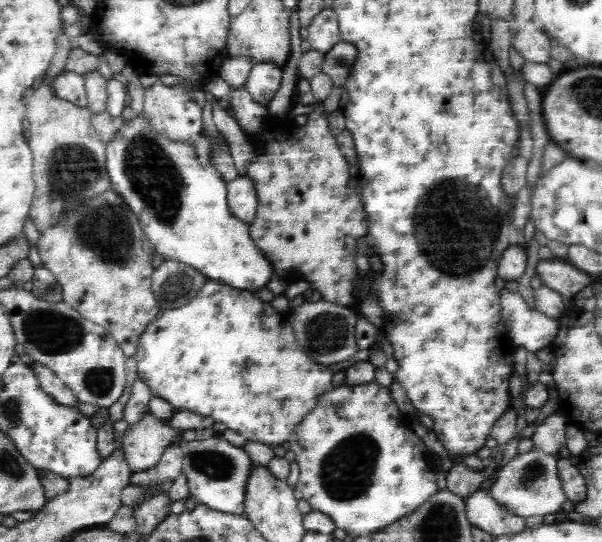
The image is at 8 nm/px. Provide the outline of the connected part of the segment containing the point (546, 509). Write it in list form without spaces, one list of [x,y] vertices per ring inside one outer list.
[[[536,448],[528,453],[516,454],[498,471],[491,483],[489,490],[492,497],[510,513],[523,518],[562,511],[562,503],[567,497],[557,472],[557,458]]]

